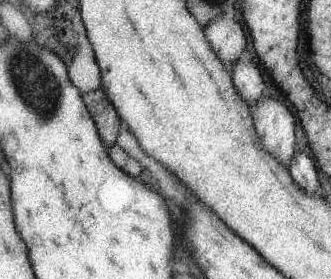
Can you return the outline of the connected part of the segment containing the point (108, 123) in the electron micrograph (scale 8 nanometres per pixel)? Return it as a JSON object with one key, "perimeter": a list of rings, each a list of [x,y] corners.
{"perimeter":[[[103,89],[83,93],[82,97],[91,113],[91,118],[95,121],[100,139],[106,148],[110,149],[116,144],[120,133],[121,120],[119,113],[115,110]]]}

